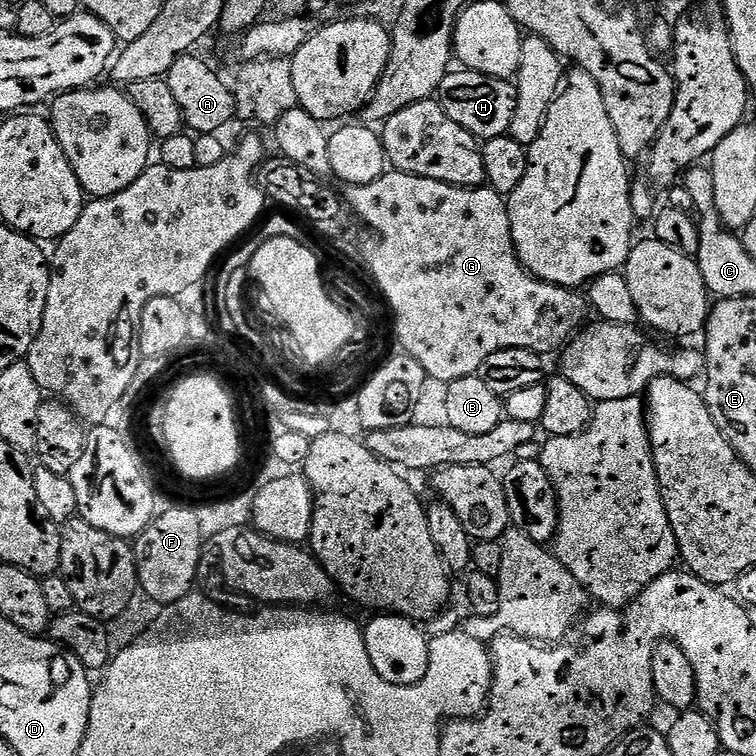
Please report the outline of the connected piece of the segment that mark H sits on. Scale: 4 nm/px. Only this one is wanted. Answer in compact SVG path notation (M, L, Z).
M467 70L449 71L447 78L440 84L438 99L444 112L458 122L466 131L481 141L505 135L514 122L516 110L516 85L512 80L499 80L486 74Z

